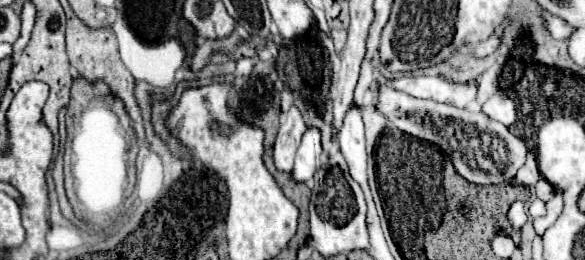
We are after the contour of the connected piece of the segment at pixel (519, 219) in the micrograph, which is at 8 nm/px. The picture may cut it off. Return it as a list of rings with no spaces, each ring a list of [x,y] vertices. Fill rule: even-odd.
[[[514,201],[508,209],[508,221],[512,223],[512,227],[520,229],[524,227],[524,223],[528,221],[528,213],[526,213],[526,205],[522,201]]]

